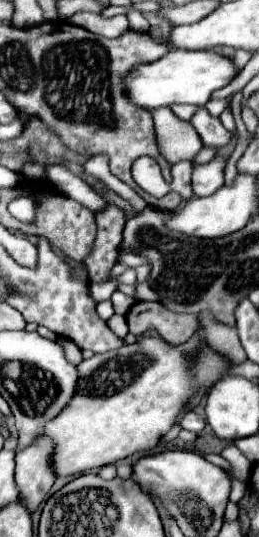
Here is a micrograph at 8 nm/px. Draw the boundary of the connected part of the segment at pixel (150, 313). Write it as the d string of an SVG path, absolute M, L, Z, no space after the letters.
M137 301L125 317L133 335L141 335L149 327L155 327L163 341L171 345L181 345L193 335L193 315L171 313L159 303Z

